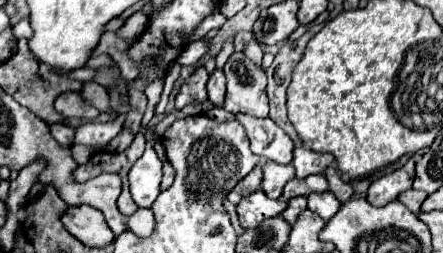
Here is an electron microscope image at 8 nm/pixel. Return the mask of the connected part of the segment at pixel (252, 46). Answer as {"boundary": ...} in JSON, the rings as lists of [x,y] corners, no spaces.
{"boundary":[[[257,40],[247,42],[247,44],[245,44],[245,48],[243,48],[243,54],[245,54],[247,58],[251,58],[255,64],[259,64],[259,66],[261,66],[261,60],[263,60],[263,50],[259,48]]]}

